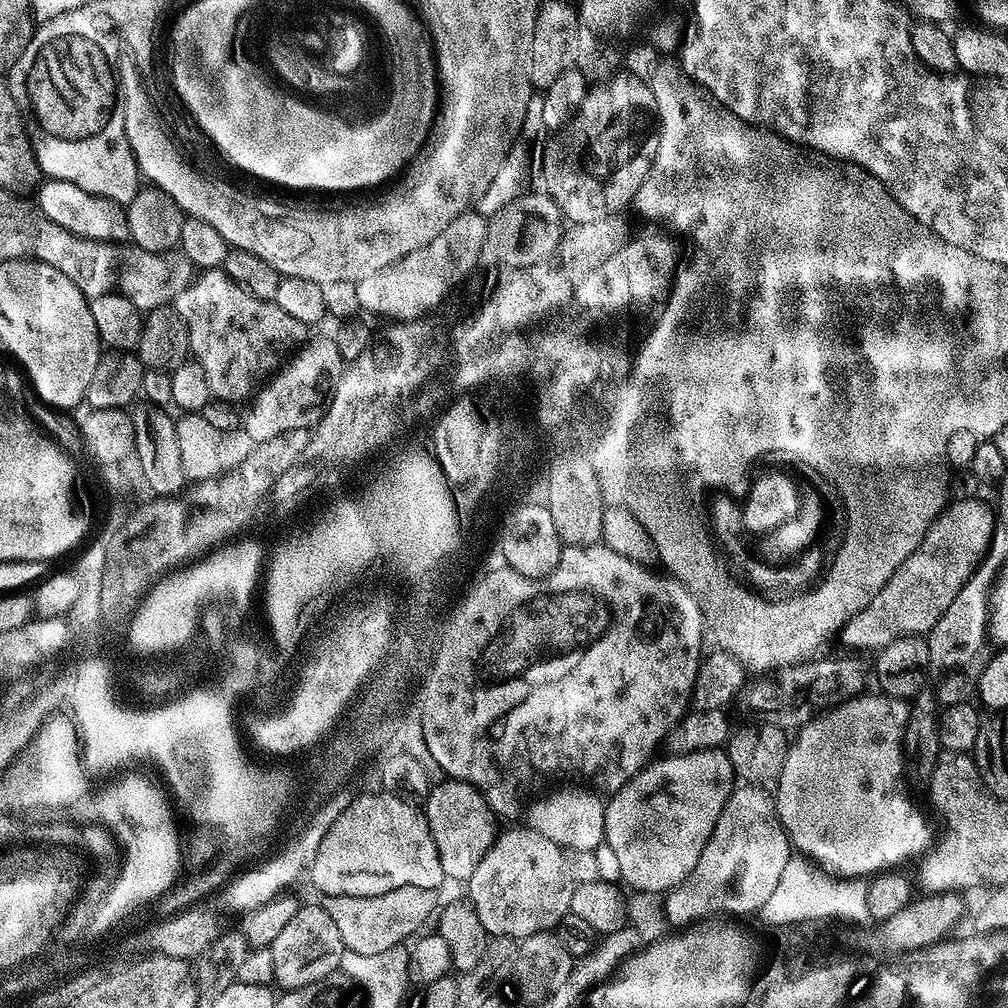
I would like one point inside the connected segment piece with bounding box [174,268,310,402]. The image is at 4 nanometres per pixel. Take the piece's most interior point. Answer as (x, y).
(240, 340)

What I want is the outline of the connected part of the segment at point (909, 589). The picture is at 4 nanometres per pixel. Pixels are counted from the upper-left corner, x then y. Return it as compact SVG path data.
M980 498L949 503L925 529L920 544L902 566L894 570L886 586L882 586L882 590L878 590L854 618L845 622L840 632L845 646L879 650L899 636L929 632L988 553L993 523L993 509L989 505L987 508Z

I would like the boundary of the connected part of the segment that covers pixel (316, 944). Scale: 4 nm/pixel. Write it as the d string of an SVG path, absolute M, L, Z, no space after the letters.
M311 902L297 907L294 918L286 922L282 934L274 938L271 949L274 954L275 983L281 989L310 986L310 982L318 982L340 967L340 959L345 951L342 936L338 928L319 903Z

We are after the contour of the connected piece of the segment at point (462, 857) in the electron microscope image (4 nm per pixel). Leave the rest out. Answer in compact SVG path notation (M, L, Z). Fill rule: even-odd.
M451 778L441 779L441 784L431 789L426 803L422 808L422 815L428 822L428 829L434 838L434 846L442 864L442 870L449 881L460 880L467 882L470 874L474 874L478 862L490 850L498 835L498 827L492 819L494 813L488 807L479 788L461 780Z

